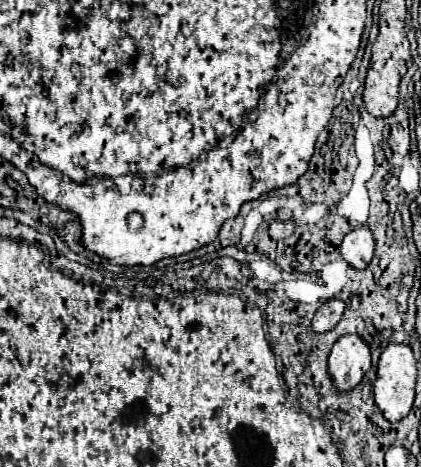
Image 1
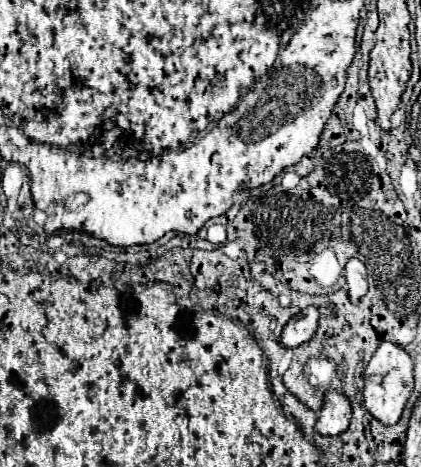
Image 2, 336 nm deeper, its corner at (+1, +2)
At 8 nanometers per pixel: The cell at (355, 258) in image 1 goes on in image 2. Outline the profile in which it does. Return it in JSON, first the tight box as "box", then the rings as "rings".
{"box":[344,258,368,302],"rings":[[[350,258],[346,268],[344,268],[344,278],[346,278],[346,284],[348,284],[348,294],[350,294],[350,300],[358,302],[368,286],[366,286],[366,266],[362,260],[358,258]]]}

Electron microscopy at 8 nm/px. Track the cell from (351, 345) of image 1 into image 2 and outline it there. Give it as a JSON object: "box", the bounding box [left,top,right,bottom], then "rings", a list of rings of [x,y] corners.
{"box":[316,390,352,436],"rings":[[[326,390],[324,404],[318,412],[316,430],[324,436],[336,436],[348,428],[350,418],[352,418],[352,408],[350,408],[350,402],[344,396],[344,392]]]}

